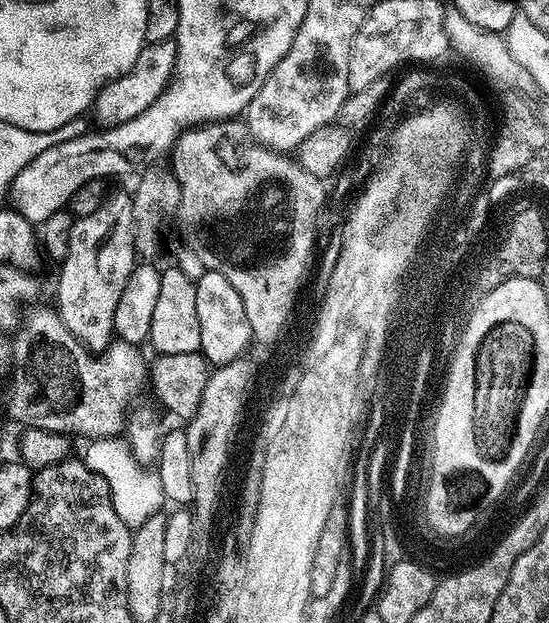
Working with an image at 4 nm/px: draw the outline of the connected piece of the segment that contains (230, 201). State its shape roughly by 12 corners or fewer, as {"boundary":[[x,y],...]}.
{"boundary":[[236,119],[170,153],[189,251],[280,333],[318,178]]}

